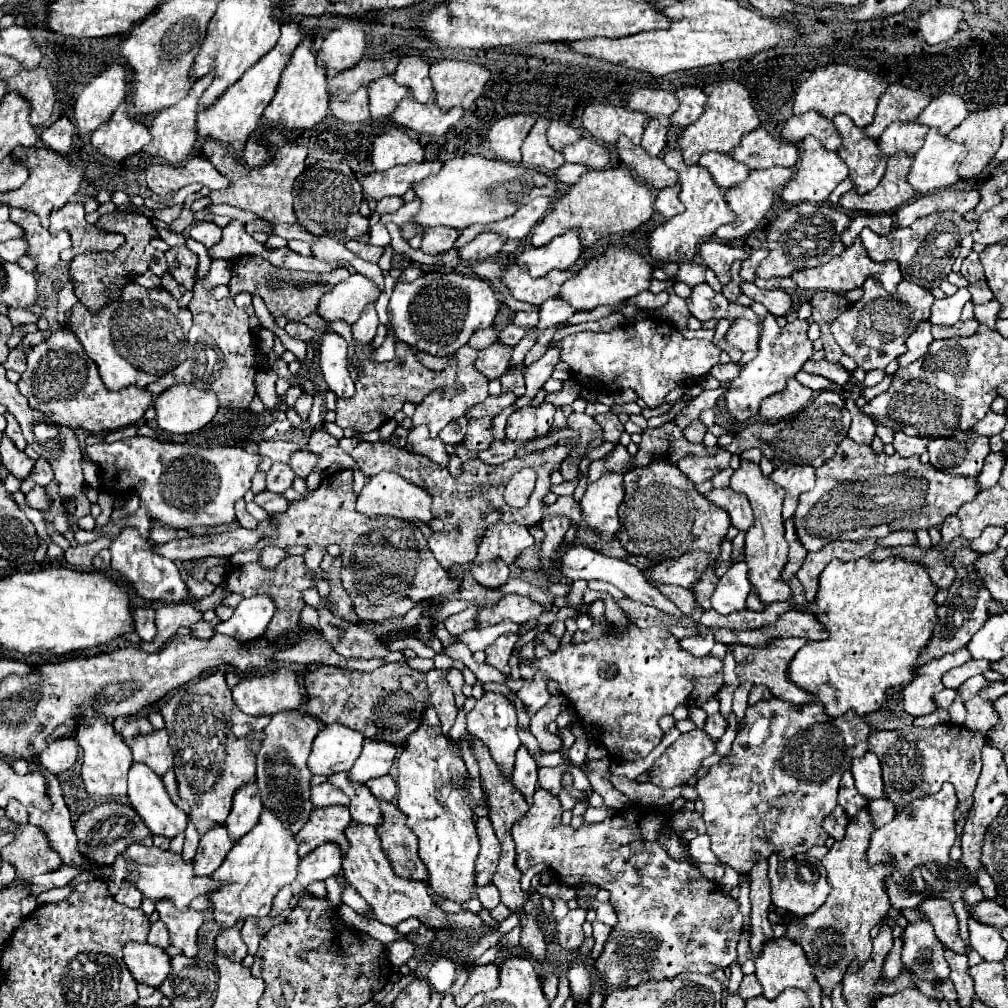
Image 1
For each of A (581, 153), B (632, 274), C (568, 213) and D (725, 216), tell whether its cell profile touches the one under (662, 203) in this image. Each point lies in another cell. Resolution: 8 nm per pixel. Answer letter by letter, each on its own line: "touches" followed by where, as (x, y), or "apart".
A: apart
B: apart
C: touches (654, 201)
D: touches (682, 202)

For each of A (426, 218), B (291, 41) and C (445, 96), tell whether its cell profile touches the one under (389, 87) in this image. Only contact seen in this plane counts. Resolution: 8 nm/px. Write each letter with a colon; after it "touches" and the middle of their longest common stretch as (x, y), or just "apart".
A: apart
B: apart
C: apart

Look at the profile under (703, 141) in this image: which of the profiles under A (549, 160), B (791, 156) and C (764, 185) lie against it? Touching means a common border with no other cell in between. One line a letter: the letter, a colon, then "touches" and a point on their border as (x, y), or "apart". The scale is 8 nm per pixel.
A: apart
B: touches (743, 136)
C: apart

